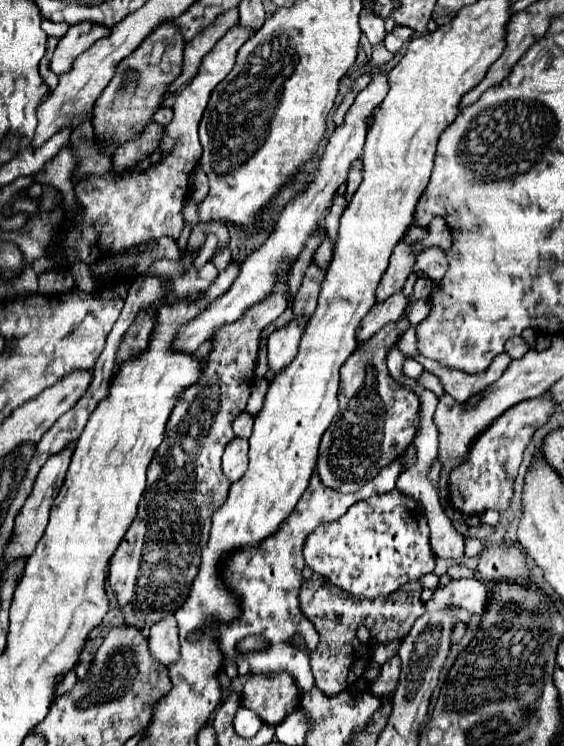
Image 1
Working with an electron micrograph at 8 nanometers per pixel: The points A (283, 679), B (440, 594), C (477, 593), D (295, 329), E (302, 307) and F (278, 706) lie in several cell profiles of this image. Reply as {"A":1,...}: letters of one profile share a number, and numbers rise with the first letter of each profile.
{"A":1,"B":2,"C":2,"D":3,"E":4,"F":1}

